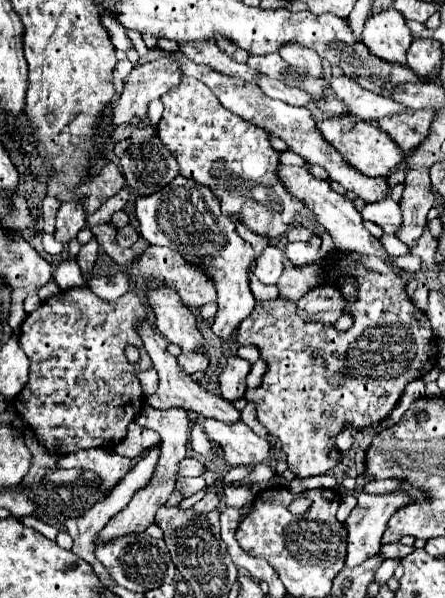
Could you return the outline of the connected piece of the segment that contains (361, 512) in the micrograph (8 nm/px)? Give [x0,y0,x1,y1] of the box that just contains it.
[335,483,411,567]

